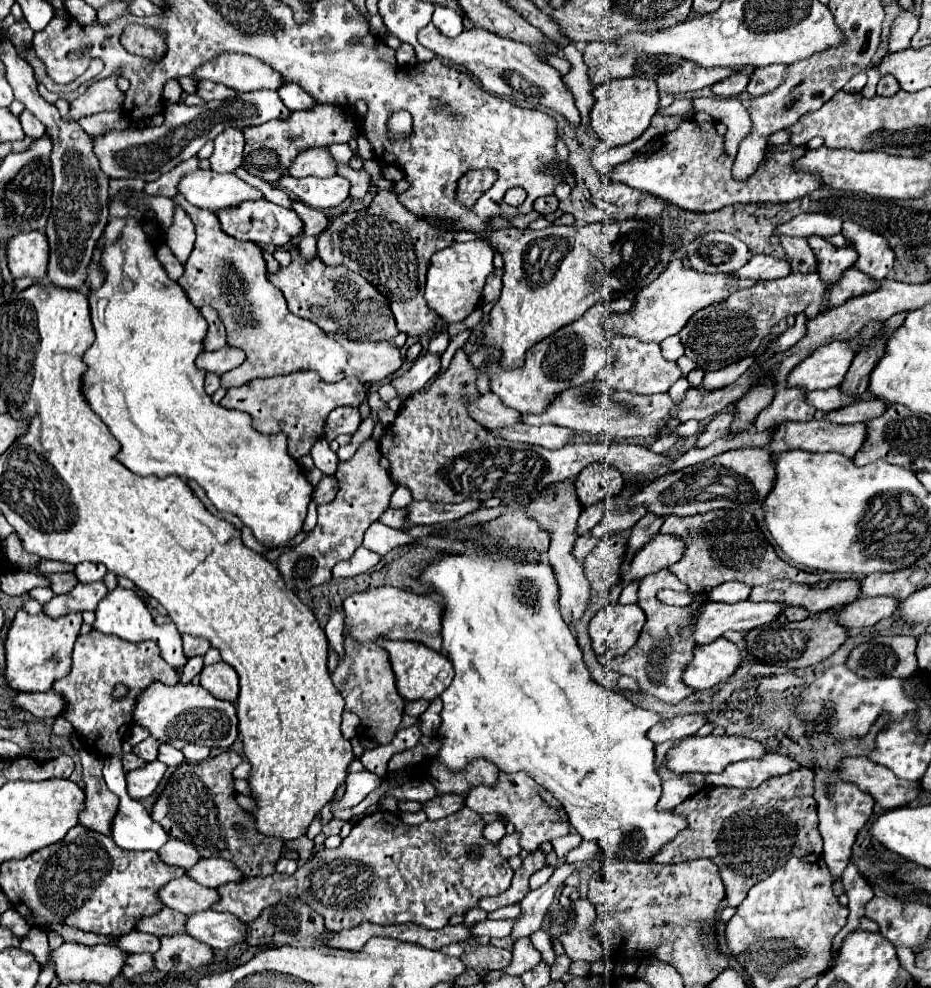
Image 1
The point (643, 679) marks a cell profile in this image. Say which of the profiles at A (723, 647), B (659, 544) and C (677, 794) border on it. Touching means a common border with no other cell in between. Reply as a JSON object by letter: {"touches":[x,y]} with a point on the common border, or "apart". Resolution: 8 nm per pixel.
{"A":{"touches":[682,672]},"B":{"touches":[653,573]},"C":"apart"}

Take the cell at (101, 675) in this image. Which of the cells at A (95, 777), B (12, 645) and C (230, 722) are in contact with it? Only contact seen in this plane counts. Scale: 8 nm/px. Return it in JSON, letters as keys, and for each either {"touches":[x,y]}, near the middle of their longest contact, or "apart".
{"A":{"touches":[95,753]},"B":{"touches":[71,663]},"C":{"touches":[144,690]}}

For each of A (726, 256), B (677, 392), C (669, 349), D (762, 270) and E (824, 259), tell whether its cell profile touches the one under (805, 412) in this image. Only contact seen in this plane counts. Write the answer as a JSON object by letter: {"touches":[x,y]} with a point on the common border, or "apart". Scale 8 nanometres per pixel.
{"A":"apart","B":"apart","C":"apart","D":"apart","E":"apart"}

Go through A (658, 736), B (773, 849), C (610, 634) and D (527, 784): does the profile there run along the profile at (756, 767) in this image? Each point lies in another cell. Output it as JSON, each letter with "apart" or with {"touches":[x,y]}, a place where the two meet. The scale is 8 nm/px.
{"A":"apart","B":{"touches":[753,787]},"C":"apart","D":"apart"}

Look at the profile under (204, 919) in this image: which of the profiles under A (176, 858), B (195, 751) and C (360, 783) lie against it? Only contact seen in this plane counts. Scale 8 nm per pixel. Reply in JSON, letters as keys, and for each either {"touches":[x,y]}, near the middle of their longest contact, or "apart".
{"A":"apart","B":"apart","C":"apart"}

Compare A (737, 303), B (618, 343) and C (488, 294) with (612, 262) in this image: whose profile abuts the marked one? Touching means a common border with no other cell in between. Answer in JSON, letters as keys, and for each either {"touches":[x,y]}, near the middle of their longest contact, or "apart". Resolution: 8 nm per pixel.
{"A":"apart","B":"apart","C":{"touches":[502,283]}}

